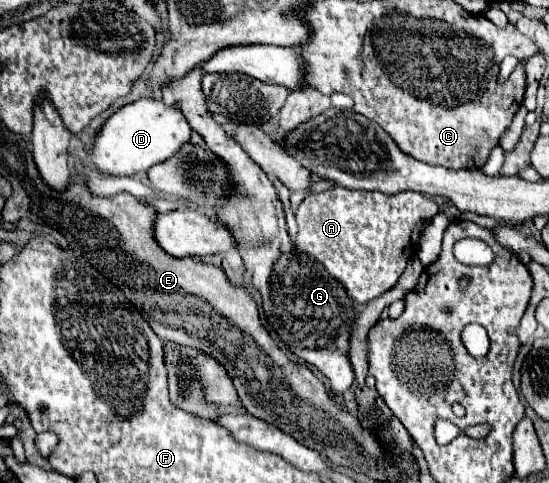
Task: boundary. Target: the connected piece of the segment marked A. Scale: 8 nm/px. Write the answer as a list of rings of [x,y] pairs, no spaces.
[[[333,187],[329,191],[317,193],[317,195],[307,195],[301,205],[295,211],[297,219],[297,237],[295,245],[299,247],[301,253],[307,253],[321,261],[329,275],[337,277],[347,289],[347,293],[361,305],[369,303],[371,299],[383,295],[391,287],[395,287],[397,279],[405,271],[407,261],[415,255],[417,251],[417,241],[421,237],[421,229],[425,221],[435,217],[439,213],[439,205],[431,199],[427,199],[421,193],[405,191],[405,193],[395,193],[395,195],[385,195],[377,191],[351,191],[345,187]]]

